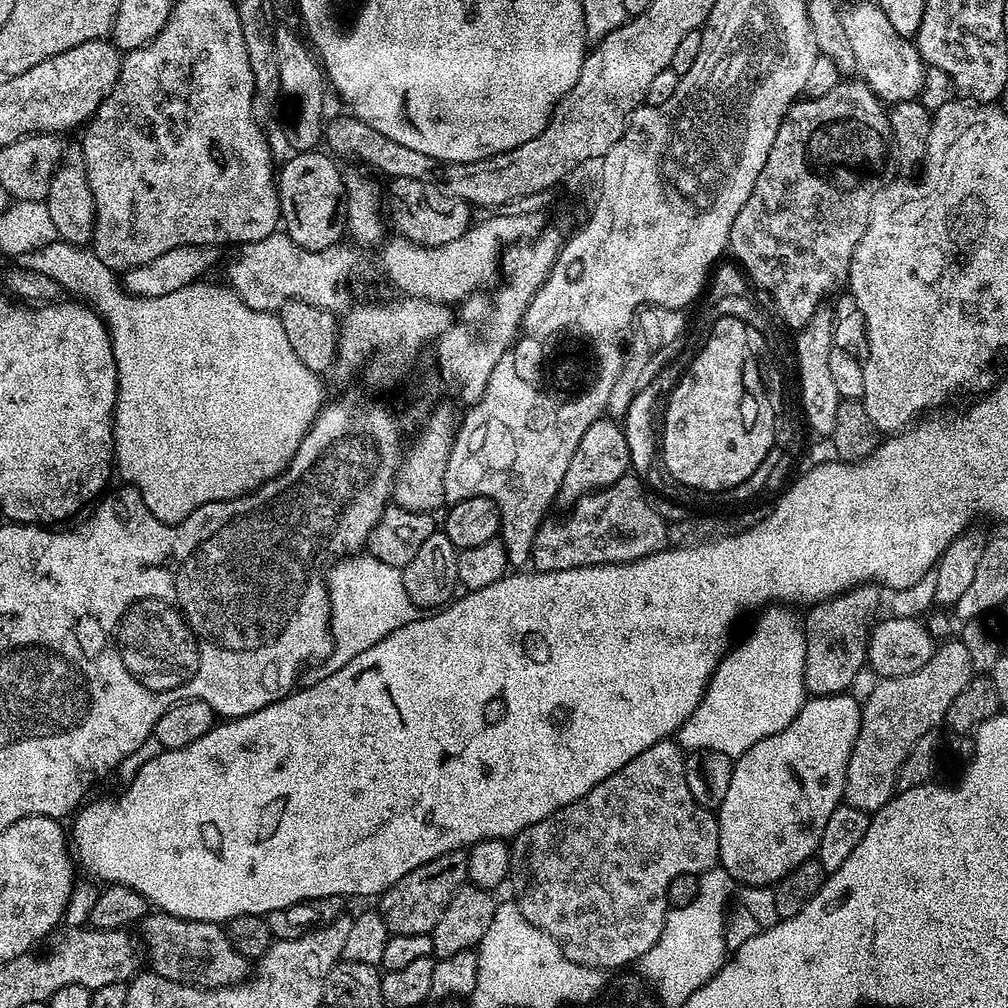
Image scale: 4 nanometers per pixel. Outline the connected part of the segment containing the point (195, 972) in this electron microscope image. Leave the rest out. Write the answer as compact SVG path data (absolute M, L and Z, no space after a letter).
M156 910L144 917L142 927L144 927L142 944L146 949L147 959L148 956L152 959L151 967L156 975L162 978L173 980L179 984L193 984L196 988L225 988L247 980L250 975L249 957L238 954L238 950L232 945L231 935L219 924L201 920L183 920Z

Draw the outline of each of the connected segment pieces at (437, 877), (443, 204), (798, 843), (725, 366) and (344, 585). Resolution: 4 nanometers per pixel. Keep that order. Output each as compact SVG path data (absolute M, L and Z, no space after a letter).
M447 852L422 866L418 870L410 870L398 882L394 882L379 897L378 911L392 934L422 934L427 936L438 926L438 918L442 918L442 910L450 902L455 892L465 887L468 880L468 852Z
M392 178L386 184L386 216L397 228L399 235L421 248L442 246L462 238L473 223L473 209L462 198L454 198L431 182L418 182L414 178Z
M851 694L839 696L814 696L805 699L802 710L778 734L762 738L750 746L746 754L735 757L730 774L730 786L722 806L716 812L718 822L719 867L731 874L733 881L740 884L768 884L775 886L783 876L790 874L802 862L817 855L822 830L830 822L830 814L839 808L844 799L846 766L854 750L854 742L860 729L862 704Z
M728 316L713 319L710 325L712 329L700 353L677 382L672 397L666 400L662 412L662 459L669 474L685 489L701 488L704 492L724 494L754 474L762 463L760 456L766 456L774 447L778 416L768 416L768 404L764 404L764 396L760 396L756 368L752 368L752 356L748 356L748 348L753 344L748 336L749 327L738 318Z
M353 554L337 559L327 569L326 583L332 652L323 662L304 669L302 680L305 685L316 684L334 674L334 670L342 670L350 658L358 658L362 650L370 650L370 646L382 642L386 634L394 634L398 626L406 626L406 622L414 622L418 618L418 610L406 594L401 569L386 566L386 562L378 562L378 558L373 556Z

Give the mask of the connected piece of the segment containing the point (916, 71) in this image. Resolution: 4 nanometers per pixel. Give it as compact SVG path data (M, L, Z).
M879 3L872 4L852 4L842 12L842 26L846 28L846 35L850 42L850 47L854 50L854 62L859 79L870 86L870 90L885 105L891 106L898 102L917 99L920 95L922 78L926 67L916 50L916 45L909 37L900 36L894 26L890 26L890 21L886 14L882 14Z

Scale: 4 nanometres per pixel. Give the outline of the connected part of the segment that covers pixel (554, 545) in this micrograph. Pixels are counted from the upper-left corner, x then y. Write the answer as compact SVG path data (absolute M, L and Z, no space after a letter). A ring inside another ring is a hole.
M629 474L597 492L586 493L567 509L565 520L555 524L552 518L545 519L532 540L531 567L538 572L557 572L582 566L629 564L662 551L668 544L668 524L644 497L644 490L641 477Z

